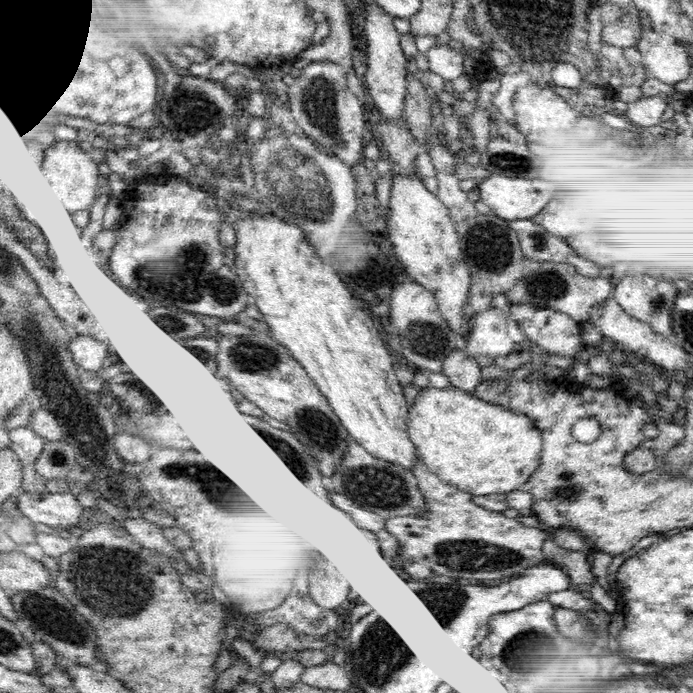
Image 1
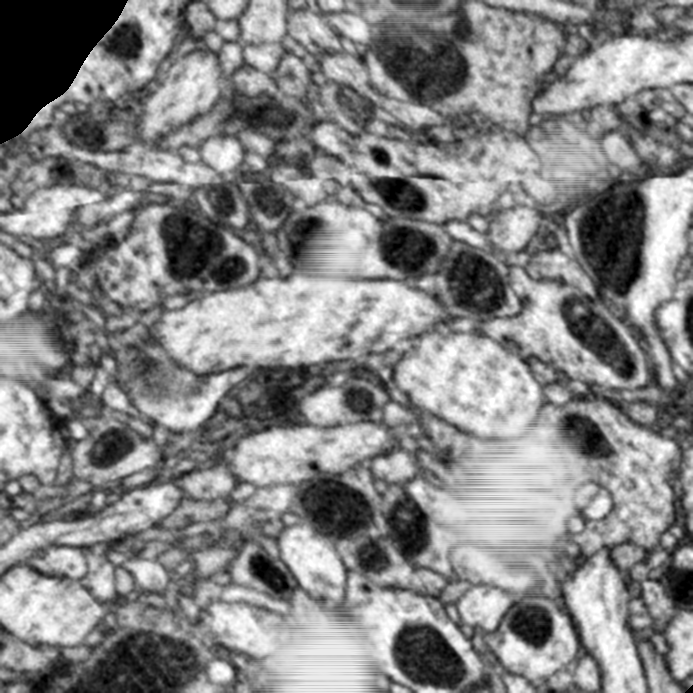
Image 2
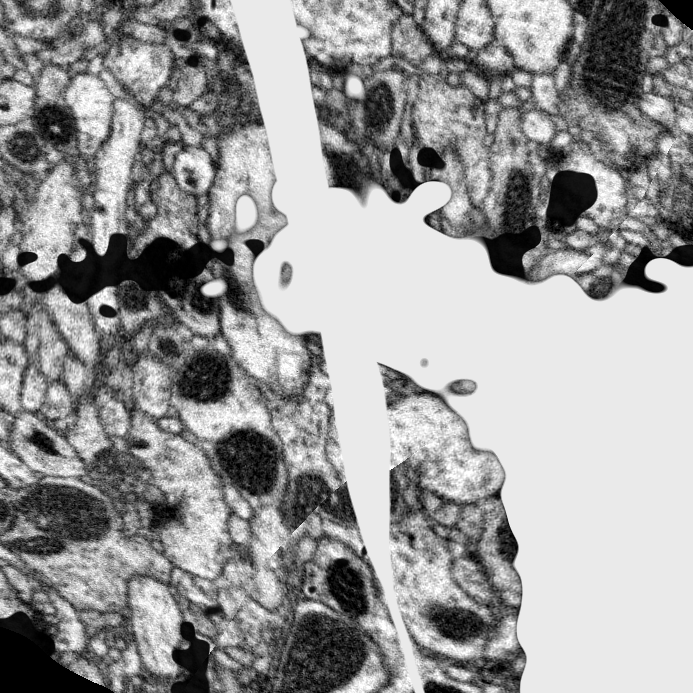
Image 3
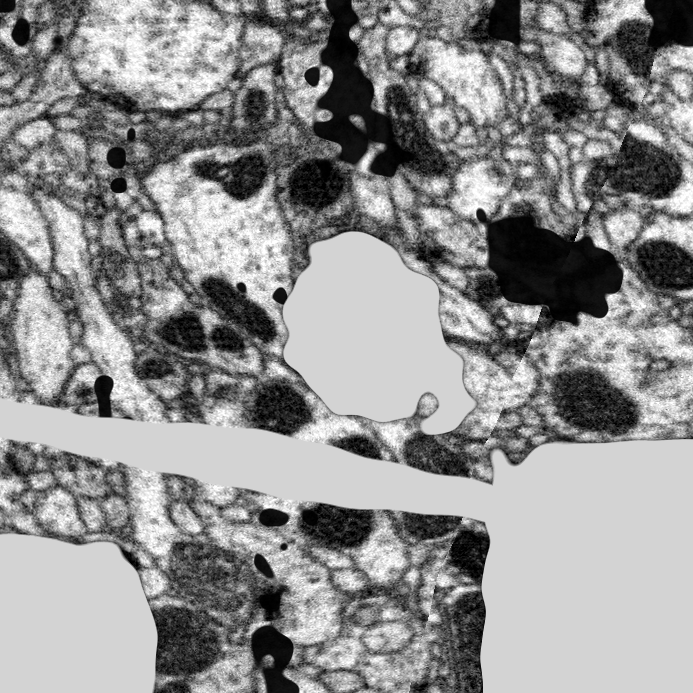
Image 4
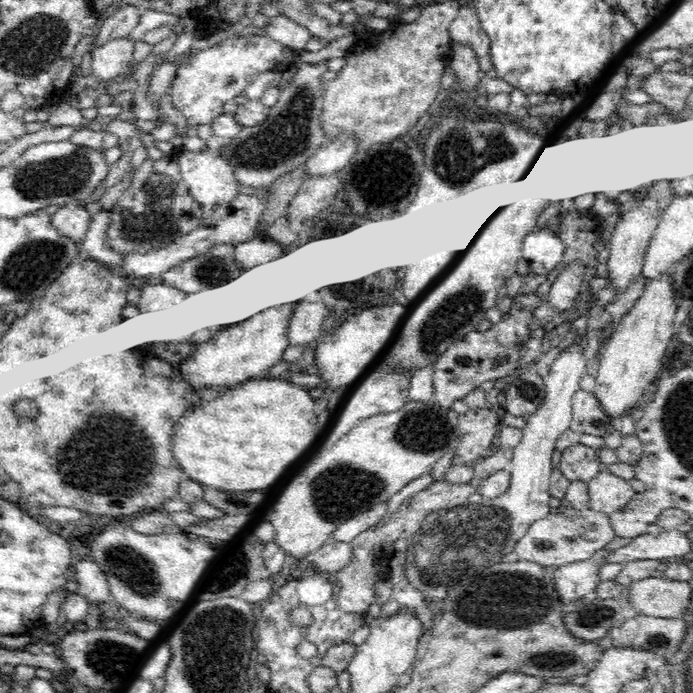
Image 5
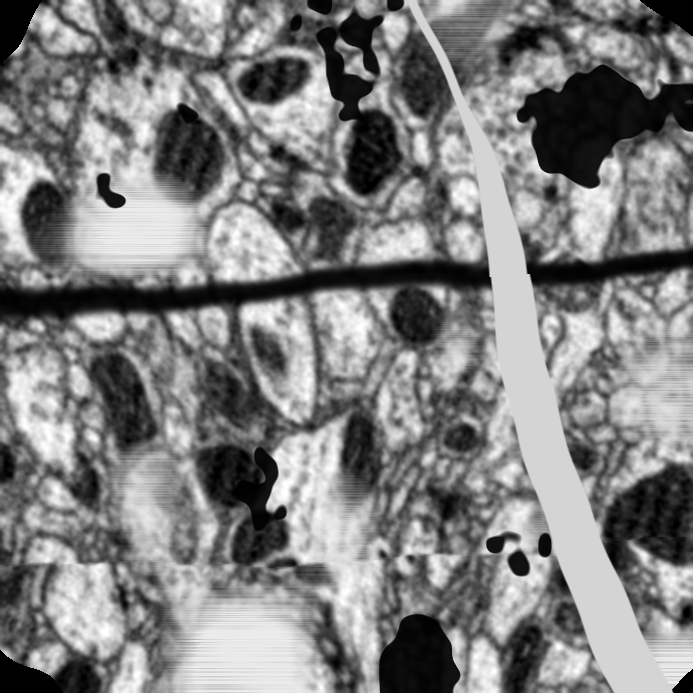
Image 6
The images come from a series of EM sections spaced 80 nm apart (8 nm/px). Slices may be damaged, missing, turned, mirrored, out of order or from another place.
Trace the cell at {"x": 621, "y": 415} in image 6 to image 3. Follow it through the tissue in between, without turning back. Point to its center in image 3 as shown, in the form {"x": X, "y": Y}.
{"x": 1, "y": 380}

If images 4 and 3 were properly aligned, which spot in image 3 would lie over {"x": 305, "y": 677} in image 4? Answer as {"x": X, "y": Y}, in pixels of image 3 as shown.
{"x": 167, "y": 589}

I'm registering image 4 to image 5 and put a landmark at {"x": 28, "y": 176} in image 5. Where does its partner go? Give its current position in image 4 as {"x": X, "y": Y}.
{"x": 664, "y": 166}

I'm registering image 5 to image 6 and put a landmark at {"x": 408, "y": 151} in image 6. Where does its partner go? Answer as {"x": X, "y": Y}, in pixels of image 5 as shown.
{"x": 246, "y": 582}

